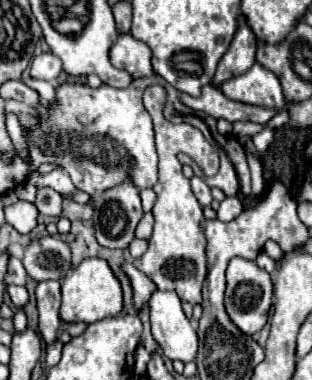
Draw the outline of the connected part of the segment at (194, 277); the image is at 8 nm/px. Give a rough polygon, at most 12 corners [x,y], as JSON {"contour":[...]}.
{"contour":[[160,85],[144,91],[159,163],[156,223],[134,266],[158,289],[202,301],[204,215],[175,155],[204,149],[190,123],[162,115]]}

